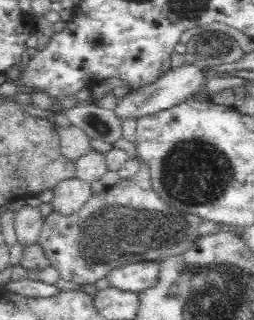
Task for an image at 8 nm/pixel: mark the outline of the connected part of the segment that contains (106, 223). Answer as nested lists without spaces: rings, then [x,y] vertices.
[[[141,163],[132,179],[121,179],[112,186],[106,186],[103,191],[92,194],[76,214],[62,216],[53,211],[44,219],[37,243],[43,248],[50,266],[60,273],[60,279],[75,282],[78,286],[92,285],[104,279],[106,272],[116,266],[137,260],[156,261],[162,256],[182,252],[197,239],[197,228],[201,221],[199,216],[171,209],[158,199],[150,184],[148,167],[146,163]]]

